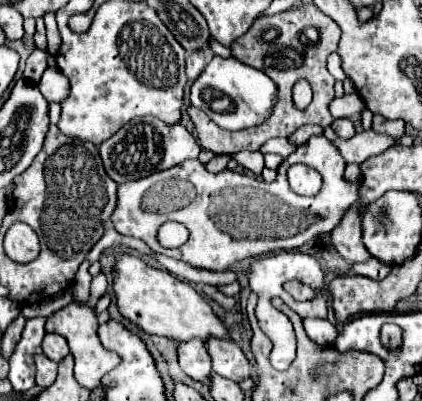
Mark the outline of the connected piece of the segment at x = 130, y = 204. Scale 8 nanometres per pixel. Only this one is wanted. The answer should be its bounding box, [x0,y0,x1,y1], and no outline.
[112,135,358,271]

